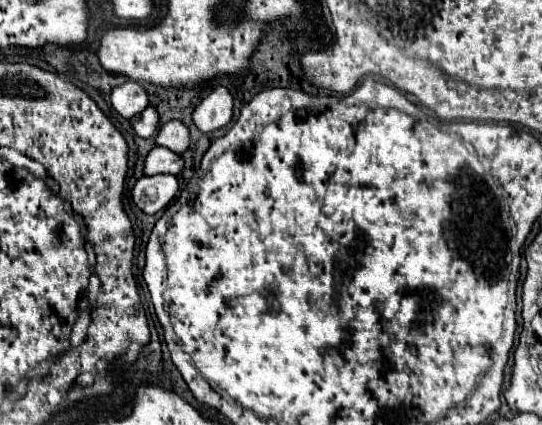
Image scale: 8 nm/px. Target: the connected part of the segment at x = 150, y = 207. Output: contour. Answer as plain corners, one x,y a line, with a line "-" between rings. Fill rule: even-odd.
144,175
136,181
132,189
134,203
144,213
158,213
166,209
178,193
178,177
176,175

